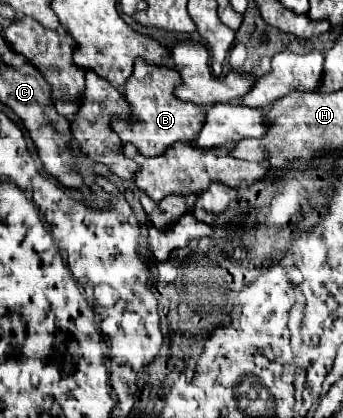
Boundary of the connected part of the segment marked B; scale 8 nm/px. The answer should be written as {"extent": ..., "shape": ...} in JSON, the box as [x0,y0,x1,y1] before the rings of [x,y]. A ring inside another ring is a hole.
{"extent":[113,63,205,155],"shape":[[[137,63],[137,71],[125,83],[125,97],[135,109],[139,123],[113,123],[113,129],[125,143],[133,143],[141,155],[163,155],[173,143],[193,143],[205,123],[205,109],[193,103],[185,103],[175,97],[175,87],[181,85],[181,75],[167,67],[149,67]]]}

